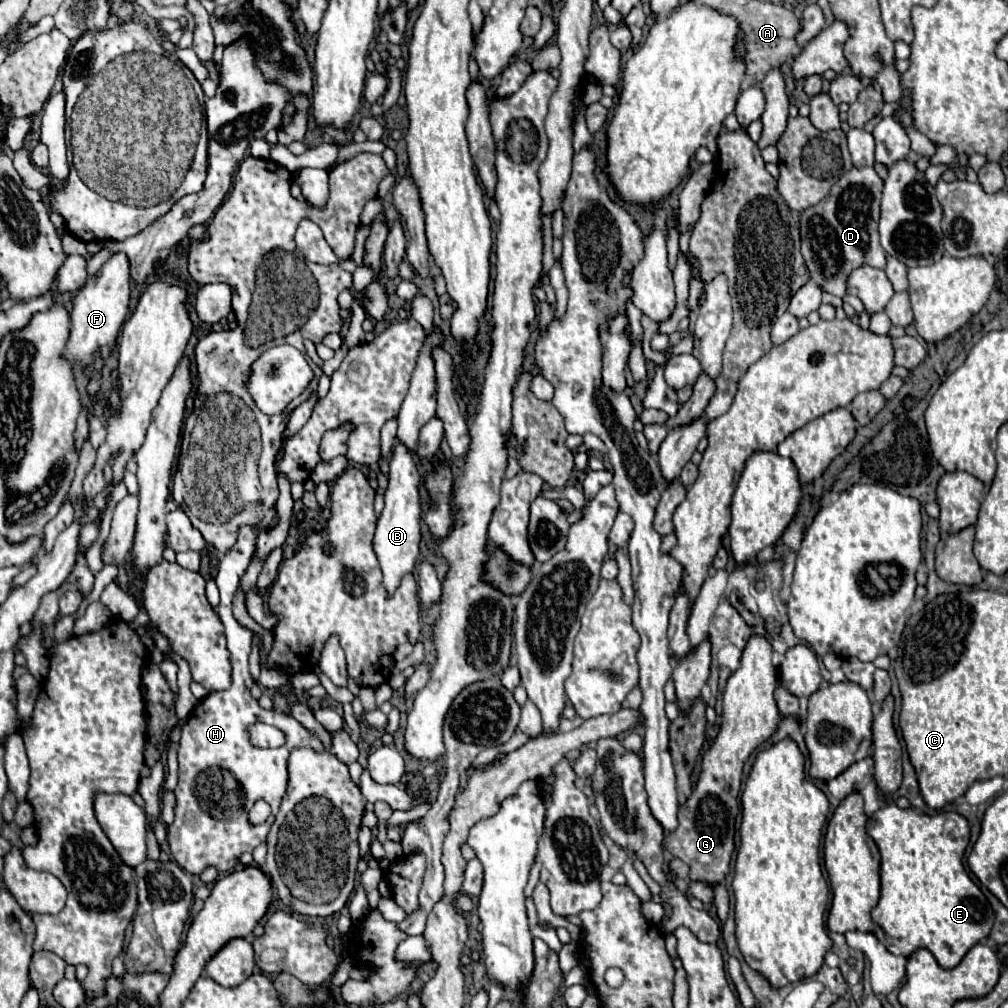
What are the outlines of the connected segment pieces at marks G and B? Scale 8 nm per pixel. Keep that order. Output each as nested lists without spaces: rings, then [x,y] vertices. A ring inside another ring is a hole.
[[[750,636],[740,658],[740,668],[732,672],[724,688],[724,712],[720,732],[702,758],[702,772],[692,796],[678,812],[678,828],[664,840],[664,848],[688,862],[690,878],[706,884],[720,882],[730,870],[734,852],[734,824],[738,816],[738,792],[742,768],[748,756],[776,730],[780,712],[774,700],[778,670],[772,664],[772,646],[764,636]]]
[[[404,444],[394,446],[394,456],[390,462],[388,472],[388,488],[384,492],[384,510],[376,524],[374,534],[374,554],[382,568],[383,584],[388,590],[388,596],[396,592],[402,578],[410,572],[414,572],[416,558],[418,558],[418,546],[420,546],[420,520],[422,520],[422,508],[420,508],[420,474],[416,470],[414,458],[408,452]]]

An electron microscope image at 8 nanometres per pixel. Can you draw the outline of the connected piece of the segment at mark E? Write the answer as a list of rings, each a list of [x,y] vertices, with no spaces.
[[[890,802],[868,818],[866,830],[874,838],[882,856],[880,902],[872,910],[876,938],[884,942],[892,954],[908,958],[914,950],[928,948],[942,968],[958,966],[964,954],[990,934],[994,924],[994,910],[962,864],[964,850],[970,842],[970,826],[966,818],[958,812],[918,814],[914,808],[898,808]]]

